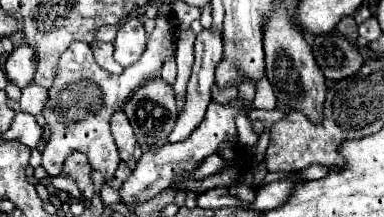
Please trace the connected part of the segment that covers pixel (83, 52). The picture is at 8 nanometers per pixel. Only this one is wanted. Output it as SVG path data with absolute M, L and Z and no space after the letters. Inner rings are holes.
M167 16L155 18L155 30L151 32L147 40L147 48L139 62L127 66L123 74L115 76L105 72L91 54L89 44L85 42L73 42L61 56L57 64L57 74L53 80L53 86L49 88L49 102L45 104L43 118L49 124L51 136L43 150L43 162L41 166L47 170L49 176L59 176L63 168L63 160L71 150L79 150L87 154L89 164L93 170L101 172L105 176L105 184L109 178L113 178L113 172L117 170L121 158L117 154L117 146L113 142L109 120L111 116L125 106L129 96L135 92L135 88L141 88L145 82L155 78L165 64L165 60L175 56L175 28Z

